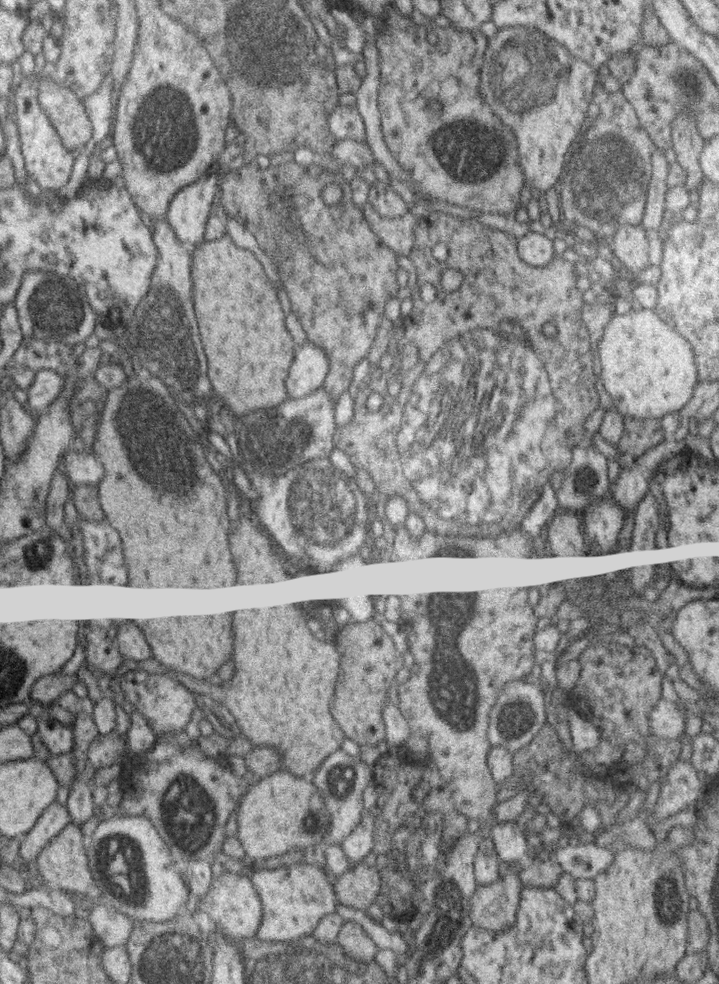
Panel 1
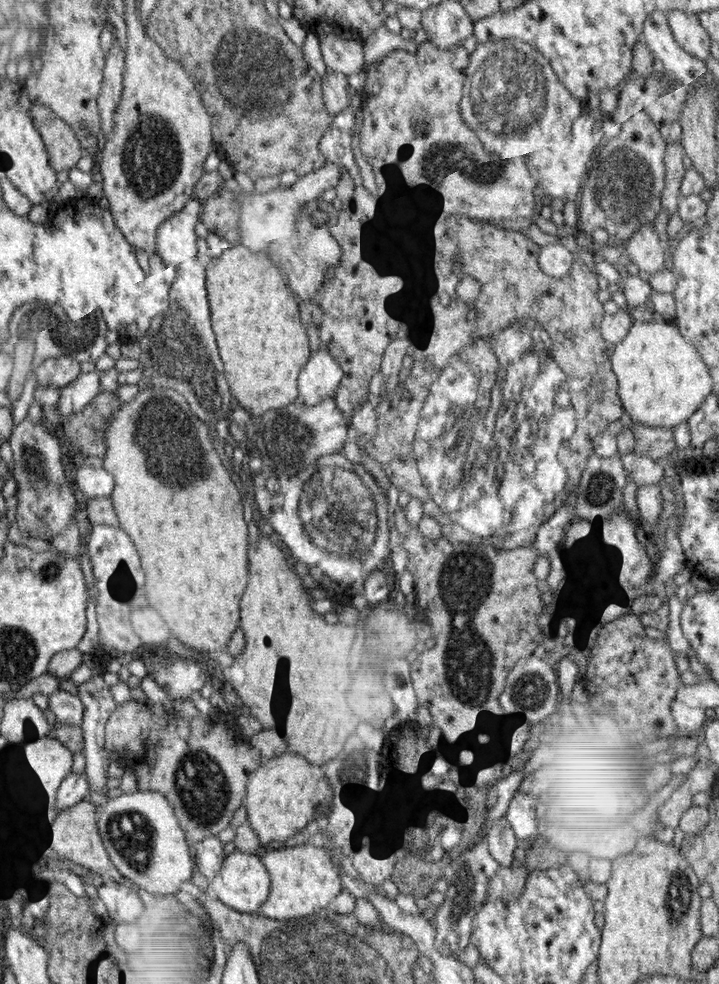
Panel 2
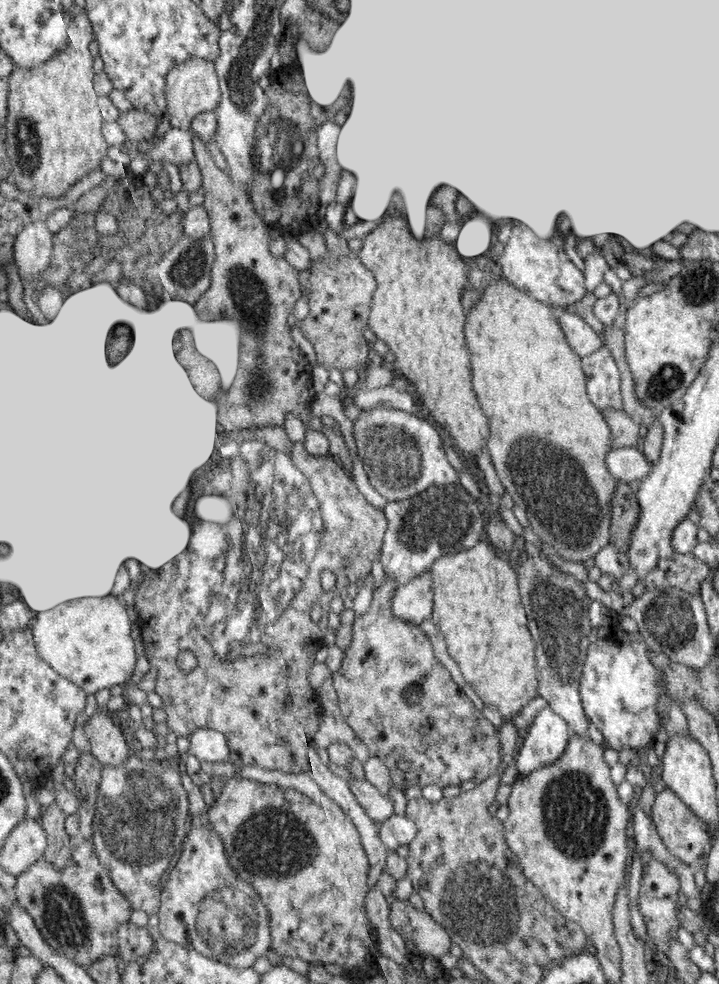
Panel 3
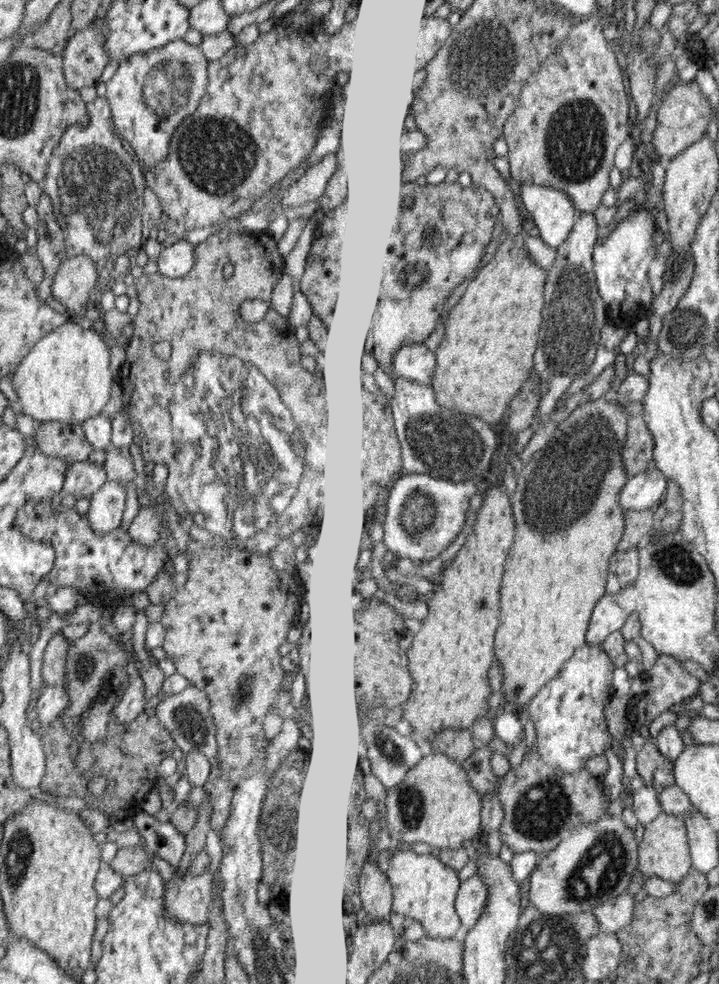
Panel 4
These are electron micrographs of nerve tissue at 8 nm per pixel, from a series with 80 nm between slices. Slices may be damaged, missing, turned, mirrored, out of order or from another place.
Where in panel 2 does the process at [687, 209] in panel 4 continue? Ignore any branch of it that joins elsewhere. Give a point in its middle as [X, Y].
[26, 161]

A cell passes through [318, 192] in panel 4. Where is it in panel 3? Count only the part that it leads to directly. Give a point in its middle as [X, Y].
[379, 807]

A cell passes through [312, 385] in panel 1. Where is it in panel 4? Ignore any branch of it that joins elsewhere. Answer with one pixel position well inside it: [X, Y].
[414, 363]

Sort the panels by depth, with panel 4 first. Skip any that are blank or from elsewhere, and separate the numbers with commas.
4, 3, 1, 2

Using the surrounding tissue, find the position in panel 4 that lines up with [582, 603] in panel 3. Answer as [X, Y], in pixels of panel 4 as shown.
[596, 354]

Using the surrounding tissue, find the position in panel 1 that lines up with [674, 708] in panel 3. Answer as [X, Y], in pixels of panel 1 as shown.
[57, 225]

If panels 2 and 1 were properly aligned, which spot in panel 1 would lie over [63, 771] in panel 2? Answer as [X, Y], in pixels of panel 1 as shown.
[49, 793]

